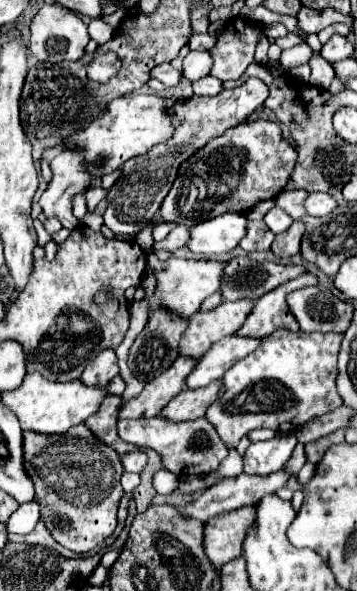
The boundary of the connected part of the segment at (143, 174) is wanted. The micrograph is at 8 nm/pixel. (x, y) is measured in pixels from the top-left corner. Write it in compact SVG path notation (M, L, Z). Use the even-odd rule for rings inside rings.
M252 77L244 85L240 85L236 89L224 89L216 97L192 95L192 97L176 99L172 109L166 111L172 117L174 135L168 141L154 145L148 153L128 159L122 165L122 175L118 177L118 181L106 195L108 207L104 213L104 223L110 227L110 231L136 235L142 229L142 225L138 225L138 223L150 223L154 213L162 205L164 197L168 195L168 191L178 175L180 165L188 157L192 157L198 149L202 149L208 141L220 137L228 129L244 123L246 117L252 115L266 101L266 97L268 97L268 87L260 79Z

